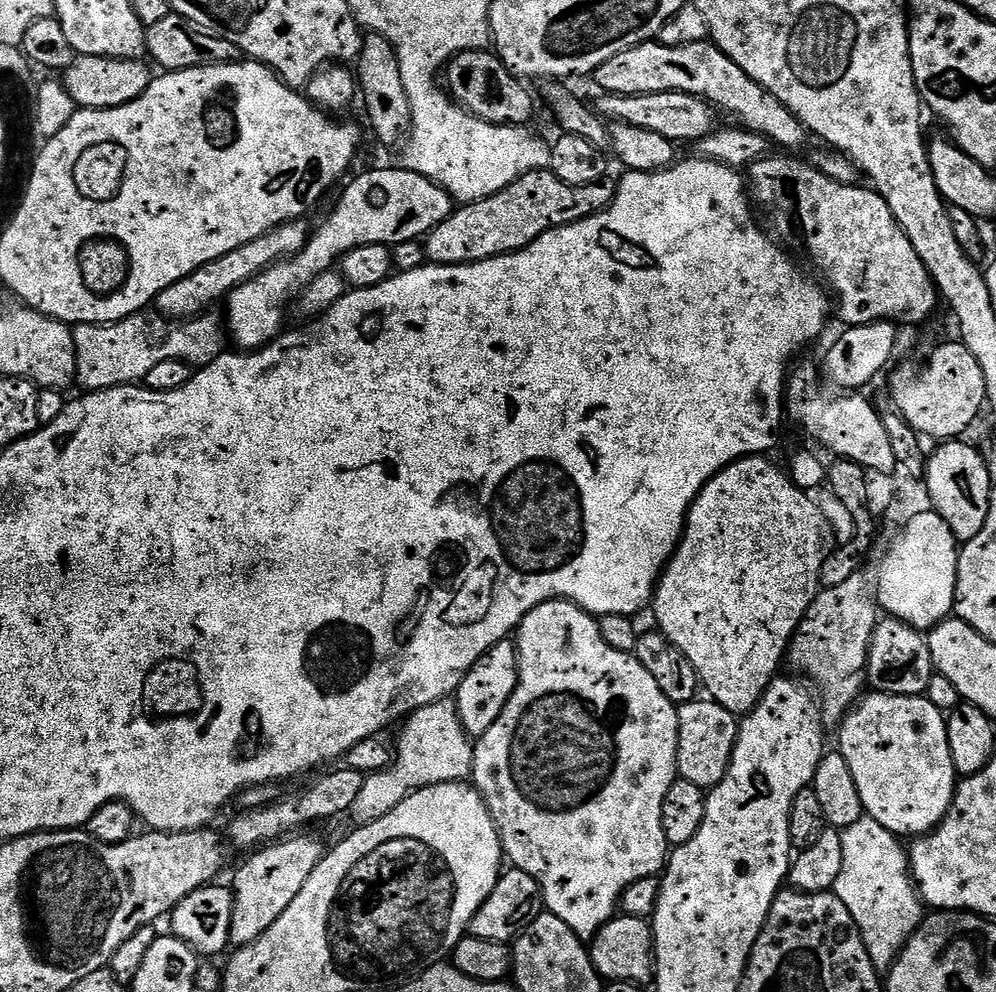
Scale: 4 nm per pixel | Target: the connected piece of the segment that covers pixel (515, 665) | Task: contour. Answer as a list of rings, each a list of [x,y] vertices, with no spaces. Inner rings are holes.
[[[511,639],[499,640],[491,650],[474,667],[464,675],[462,682],[456,688],[454,699],[456,709],[460,715],[462,726],[467,730],[469,737],[479,738],[498,722],[498,714],[506,710],[506,702],[510,702],[510,694],[518,686],[520,673],[520,653]]]

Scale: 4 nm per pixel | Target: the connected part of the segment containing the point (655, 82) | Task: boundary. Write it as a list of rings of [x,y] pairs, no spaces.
[[[659,42],[639,44],[633,48],[622,50],[622,54],[614,54],[614,58],[606,58],[602,66],[594,73],[594,81],[601,93],[609,96],[637,96],[638,94],[654,94],[655,92],[685,92],[708,101],[713,109],[721,113],[729,112],[736,116],[735,123],[741,128],[748,128],[768,137],[773,145],[784,150],[796,150],[810,140],[803,122],[774,94],[770,94],[742,66],[726,55],[721,48],[711,42],[699,44],[683,44],[682,46],[666,46]]]

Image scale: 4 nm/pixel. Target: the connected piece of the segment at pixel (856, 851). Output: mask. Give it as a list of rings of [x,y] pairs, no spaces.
[[[866,814],[858,822],[854,822],[854,826],[843,829],[840,837],[842,838],[842,874],[838,874],[838,882],[836,883],[834,891],[836,897],[846,905],[846,910],[850,910],[850,914],[854,918],[854,922],[862,934],[862,942],[866,946],[866,954],[870,954],[870,962],[874,962],[877,972],[884,974],[891,969],[893,964],[895,964],[900,951],[908,945],[908,939],[920,929],[920,924],[926,915],[926,905],[924,901],[920,899],[920,893],[916,891],[916,886],[912,882],[912,874],[908,866],[908,853],[905,845],[900,845],[903,844],[901,837],[895,836],[893,832],[886,830],[886,826],[874,822],[874,818],[870,818]]]

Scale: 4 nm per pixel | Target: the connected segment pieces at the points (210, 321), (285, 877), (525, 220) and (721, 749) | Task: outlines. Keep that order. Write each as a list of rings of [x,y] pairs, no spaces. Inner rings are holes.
[[[201,314],[176,322],[172,329],[163,336],[152,332],[152,328],[143,319],[143,315],[127,316],[116,324],[78,324],[72,328],[74,354],[76,355],[75,383],[81,384],[85,393],[101,392],[107,388],[132,386],[143,382],[146,374],[158,362],[181,360],[191,364],[193,369],[205,368],[226,351],[226,328],[216,316]]]
[[[296,834],[277,843],[269,844],[253,851],[252,856],[236,872],[236,877],[230,881],[232,897],[234,898],[234,914],[230,918],[230,941],[233,945],[252,944],[298,898],[298,890],[306,886],[306,878],[314,874],[318,862],[324,857],[325,845],[320,845],[312,836]]]
[[[551,170],[531,172],[510,182],[510,186],[498,190],[498,194],[457,207],[452,215],[446,218],[446,222],[442,222],[434,231],[428,233],[423,241],[424,252],[433,264],[473,264],[507,252],[517,252],[530,246],[534,238],[546,234],[546,230],[554,230],[578,222],[582,218],[590,218],[610,207],[612,199],[616,197],[616,186],[617,181],[612,178],[599,180],[590,186],[566,186],[566,182],[562,182],[562,178],[558,178]]]
[[[697,698],[677,707],[678,750],[676,771],[679,779],[694,782],[694,786],[711,790],[719,786],[730,770],[730,758],[738,738],[737,713],[726,710],[711,698]]]

